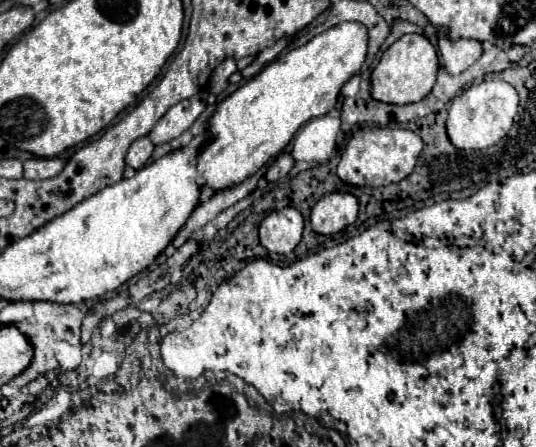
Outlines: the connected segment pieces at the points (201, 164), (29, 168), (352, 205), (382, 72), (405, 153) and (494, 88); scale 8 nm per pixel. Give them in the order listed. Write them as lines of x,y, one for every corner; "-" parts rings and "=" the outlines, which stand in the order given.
342,22
306,44
280,54
260,74
242,82
236,92
218,104
210,120
212,144
206,144
196,158
202,186
214,190
230,188
256,174
270,158
276,158
304,122
324,116
336,106
340,88
360,70
366,50
366,26
360,22
=
30,158
24,162
24,178
46,180
54,178
64,170
66,162
62,158
=
332,192
316,202
310,224
318,234
336,234
358,218
358,200
348,192
=
406,34
396,40
372,72
372,98
386,104
420,102
434,86
438,74
438,56
434,46
422,34
=
380,126
358,128
342,152
338,164
338,178
352,186
388,186
392,182
404,180
414,170
420,152
422,138
412,130
=
486,78
480,84
468,86
468,90
460,92
448,110
448,138
460,150
482,150
492,144
498,144
508,130
512,128
514,116
518,112
518,92
514,86
500,78

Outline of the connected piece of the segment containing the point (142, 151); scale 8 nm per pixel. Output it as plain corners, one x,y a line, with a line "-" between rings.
146,136
134,140
134,142
130,144
128,152
126,152
126,164
132,166
134,170
140,170
140,168
148,162
152,150
154,150
154,146
152,146
152,142
150,142

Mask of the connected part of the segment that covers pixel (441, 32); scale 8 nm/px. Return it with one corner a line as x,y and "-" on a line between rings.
436,26
436,30
438,30
440,60
442,60
444,70
448,74
464,72
466,68
470,68
482,56
482,44
478,40
470,40
470,38
450,40
448,28

